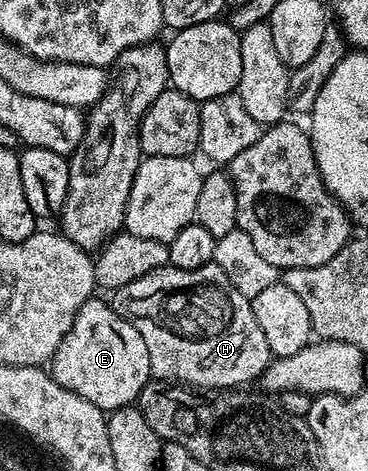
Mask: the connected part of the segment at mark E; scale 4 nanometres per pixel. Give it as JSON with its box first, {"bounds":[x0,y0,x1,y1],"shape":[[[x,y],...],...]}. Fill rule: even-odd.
{"bounds":[50,297,153,413],"shape":[[[93,297],[84,303],[74,317],[62,345],[58,345],[50,360],[50,374],[58,381],[58,385],[78,393],[78,397],[86,397],[86,401],[105,413],[116,411],[119,407],[133,406],[139,400],[142,389],[153,378],[150,353],[146,353],[146,341],[142,341],[132,322],[113,307],[107,307],[99,297]]]}

